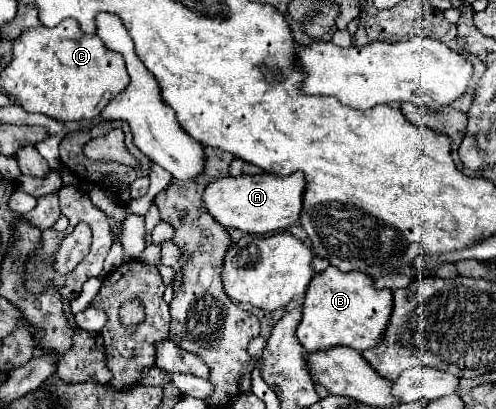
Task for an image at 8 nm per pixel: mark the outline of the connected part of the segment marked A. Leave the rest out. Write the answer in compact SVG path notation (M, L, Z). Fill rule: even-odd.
M296 171L286 177L278 177L274 173L260 175L244 175L244 177L224 177L212 181L204 191L204 203L208 213L224 227L236 227L246 233L266 235L270 231L288 229L290 225L300 221L302 197L306 189L304 173Z

